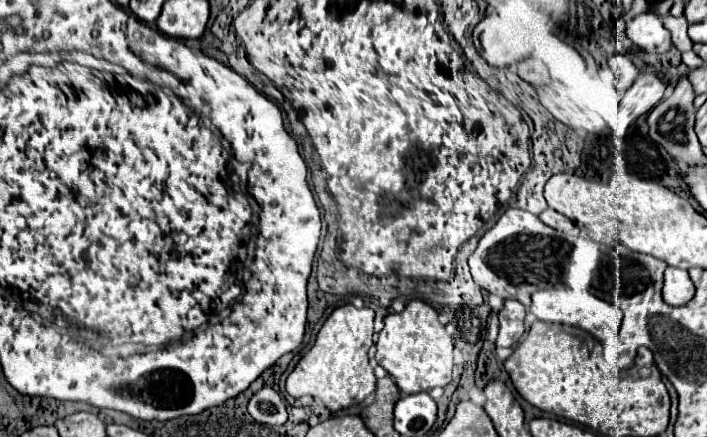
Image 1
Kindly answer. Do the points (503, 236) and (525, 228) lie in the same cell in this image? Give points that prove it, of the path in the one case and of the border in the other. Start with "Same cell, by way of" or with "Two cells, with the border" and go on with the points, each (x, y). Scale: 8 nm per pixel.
Same cell, by way of (513, 228)

